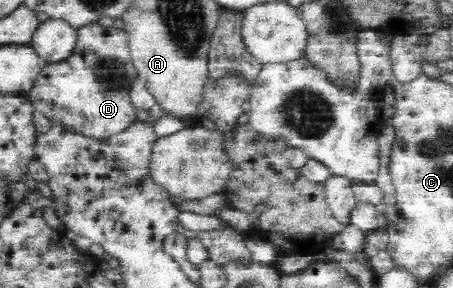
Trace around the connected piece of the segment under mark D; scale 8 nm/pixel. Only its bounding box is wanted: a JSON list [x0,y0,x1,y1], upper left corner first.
[28,22,137,137]

